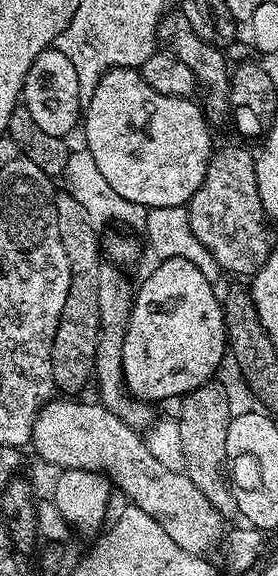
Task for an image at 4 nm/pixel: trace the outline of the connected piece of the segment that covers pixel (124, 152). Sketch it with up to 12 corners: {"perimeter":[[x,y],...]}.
{"perimeter":[[117,66],[82,110],[106,184],[184,206],[214,145],[192,98]]}

